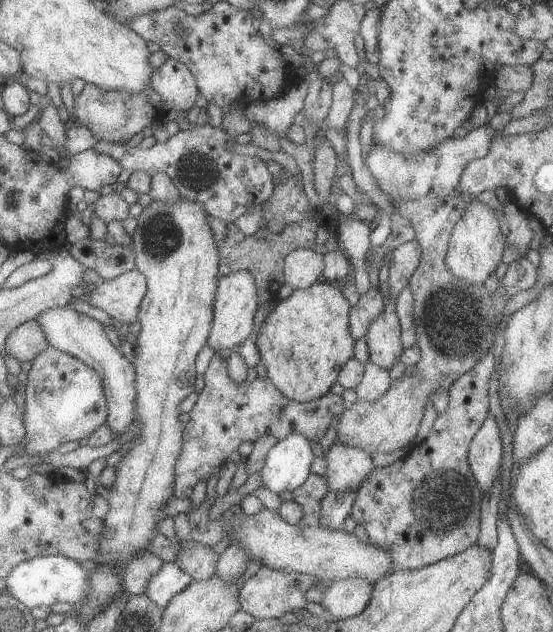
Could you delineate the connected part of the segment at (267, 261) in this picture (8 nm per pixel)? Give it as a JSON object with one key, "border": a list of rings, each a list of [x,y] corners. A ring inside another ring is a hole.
{"border":[[[316,216],[311,220],[301,220],[282,227],[280,232],[271,231],[271,228],[262,227],[257,233],[246,236],[236,225],[231,222],[210,217],[209,225],[213,230],[220,255],[219,273],[221,276],[231,275],[239,270],[250,271],[256,279],[259,304],[273,303],[278,299],[278,291],[286,283],[284,278],[284,263],[288,253],[299,248],[309,248],[315,245],[317,229],[324,219]]]}

